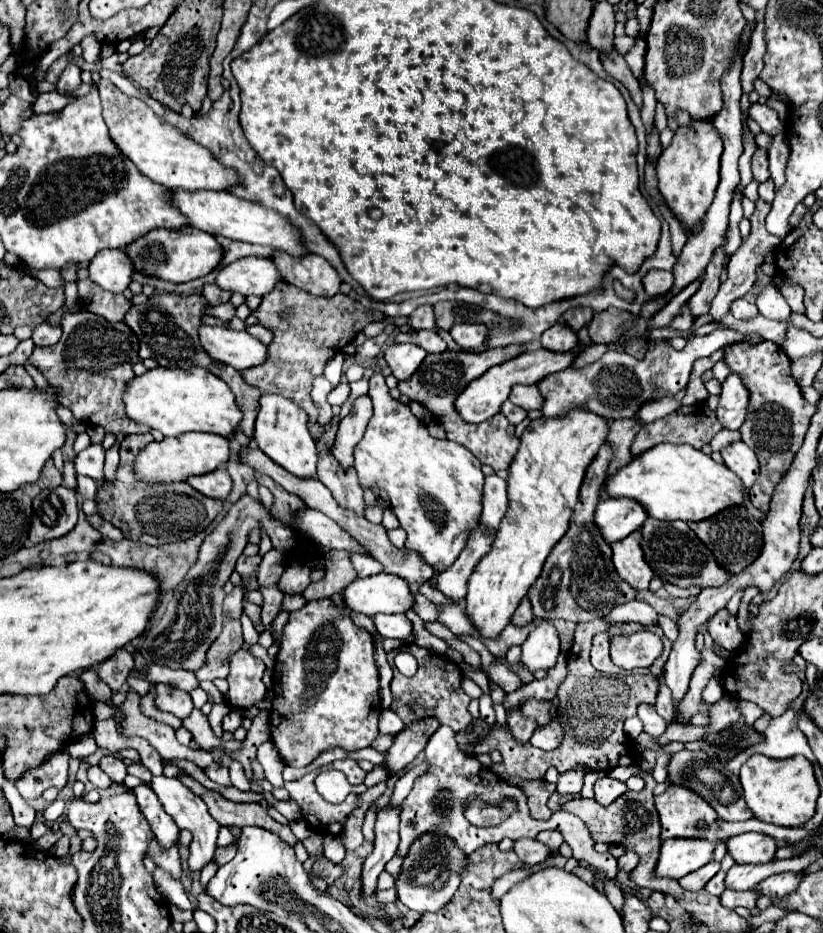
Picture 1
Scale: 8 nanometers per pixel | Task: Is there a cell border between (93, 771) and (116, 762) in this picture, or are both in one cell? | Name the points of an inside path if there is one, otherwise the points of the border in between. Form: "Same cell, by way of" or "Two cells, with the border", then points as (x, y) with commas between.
Two cells, with the border (98, 766), (100, 766), (100, 768), (106, 774), (108, 774), (108, 776), (112, 779), (113, 782)

